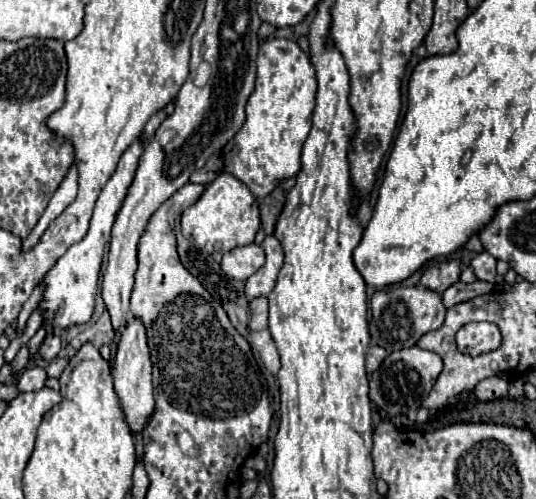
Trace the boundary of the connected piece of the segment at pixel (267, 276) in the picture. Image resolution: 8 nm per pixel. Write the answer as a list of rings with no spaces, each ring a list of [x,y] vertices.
[[[265,237],[265,241],[261,243],[265,255],[267,255],[267,261],[265,265],[247,279],[245,283],[245,297],[247,301],[255,299],[255,297],[267,297],[273,287],[275,287],[275,281],[277,281],[277,275],[279,275],[279,269],[283,265],[283,251],[281,251],[281,243],[275,239],[275,237]]]

